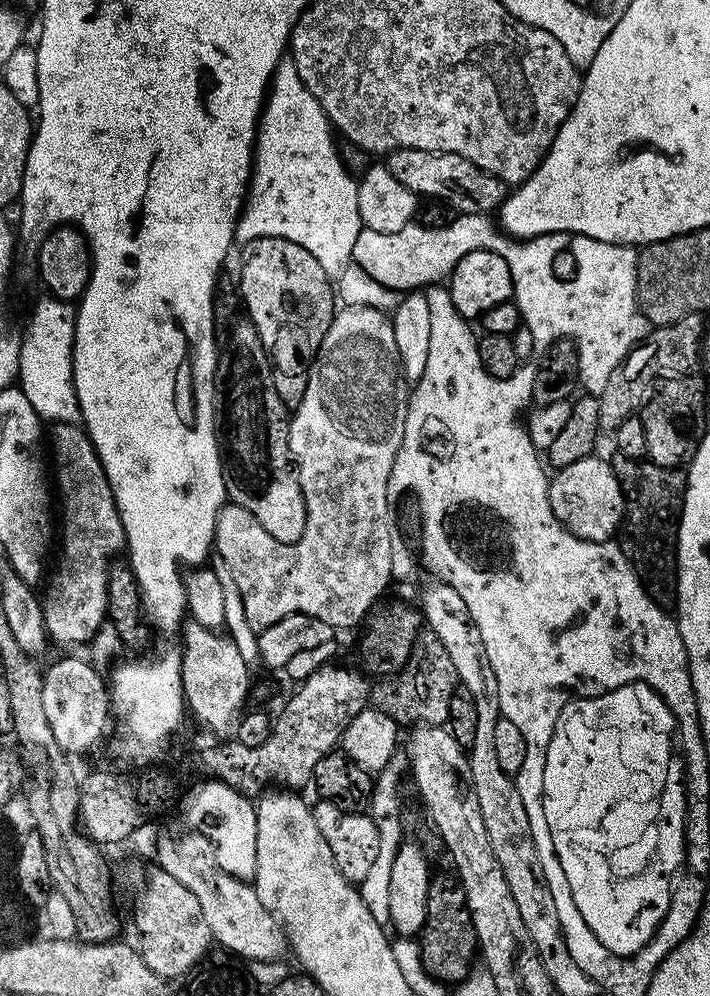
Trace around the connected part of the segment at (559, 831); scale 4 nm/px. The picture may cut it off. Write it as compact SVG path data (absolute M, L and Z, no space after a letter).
M639 682L623 684L600 696L581 696L569 700L558 714L554 734L546 750L546 774L542 777L542 790L546 826L550 826L554 854L558 854L558 862L562 862L562 871L566 874L566 882L570 882L570 894L574 894L574 906L578 906L578 914L586 918L586 926L594 930L594 938L598 938L598 942L602 942L602 946L606 946L606 950L616 956L632 956L656 932L656 927L662 922L670 906L674 877L684 864L684 794L680 790L672 792L670 780L660 780L662 776L670 776L668 762L672 752L674 756L674 733L677 728L670 706L666 706L666 702L652 687Z

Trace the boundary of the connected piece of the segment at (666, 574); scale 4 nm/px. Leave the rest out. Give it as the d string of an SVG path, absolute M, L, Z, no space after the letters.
M619 454L613 457L610 463L624 495L624 518L618 532L624 554L637 569L641 568L639 571L644 575L643 591L647 592L650 599L661 608L671 609L676 602L676 530L680 527L680 509L684 507L684 490L688 487L685 469L663 468L647 458L635 460Z

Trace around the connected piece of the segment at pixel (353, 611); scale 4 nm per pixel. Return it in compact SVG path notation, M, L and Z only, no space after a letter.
M366 305L341 307L333 315L330 330L326 330L326 338L322 338L322 346L316 351L315 358L312 359L312 365L308 371L306 394L302 394L302 402L291 413L288 421L288 451L291 463L294 465L294 475L300 481L300 489L306 502L306 526L302 530L302 538L298 538L298 542L293 544L283 544L270 538L270 534L262 528L258 518L254 518L254 514L250 514L250 510L231 502L225 503L219 514L216 515L214 552L226 562L226 566L234 578L234 583L238 586L238 594L242 596L246 610L246 622L250 622L252 628L257 630L269 628L274 622L278 622L295 612L301 612L314 618L322 618L322 622L326 622L333 630L352 628L356 623L359 625L377 607L378 601L376 599L387 590L388 583L393 583L394 580L392 575L394 541L392 541L392 516L388 513L388 500L390 501L388 483L390 482L390 470L394 470L394 458L398 454L398 446L402 446L402 434L406 430L409 395L410 388L404 379L404 371L400 368L398 346L394 342L391 319L383 311L377 308L368 308Z

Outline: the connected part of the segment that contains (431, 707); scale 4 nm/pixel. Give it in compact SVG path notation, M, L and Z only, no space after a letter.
M424 630L416 637L416 644L403 668L387 678L377 679L371 685L370 704L382 710L382 714L390 714L390 718L394 718L400 726L444 726L450 714L450 694L454 694L458 687L458 678L458 672L454 670L453 661L443 649L442 642L433 632Z

